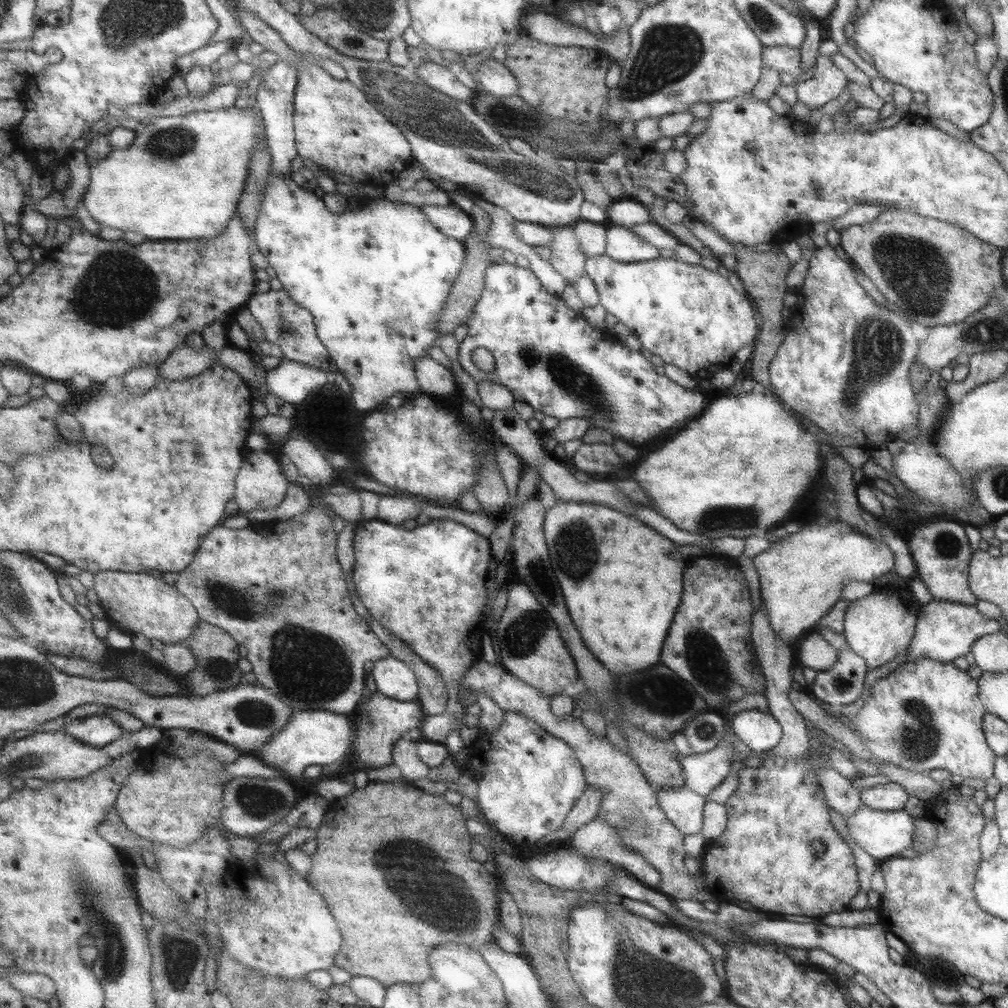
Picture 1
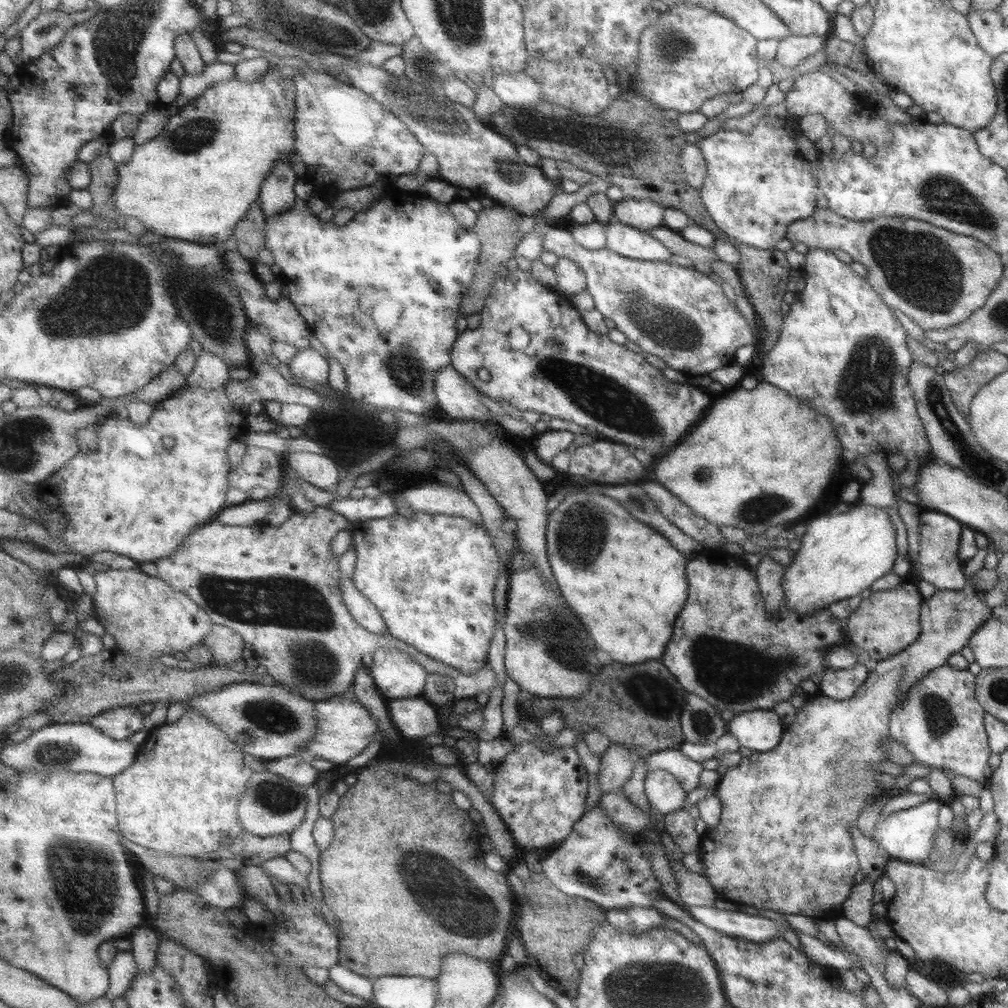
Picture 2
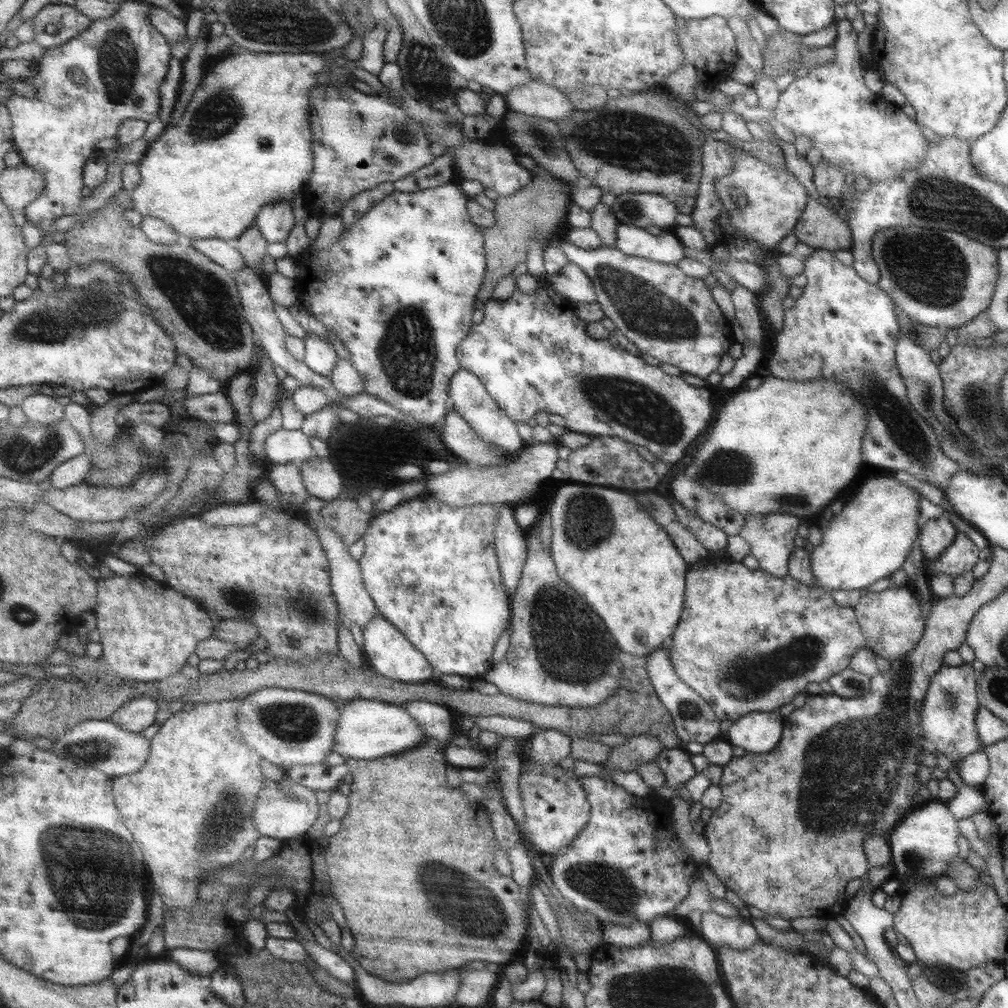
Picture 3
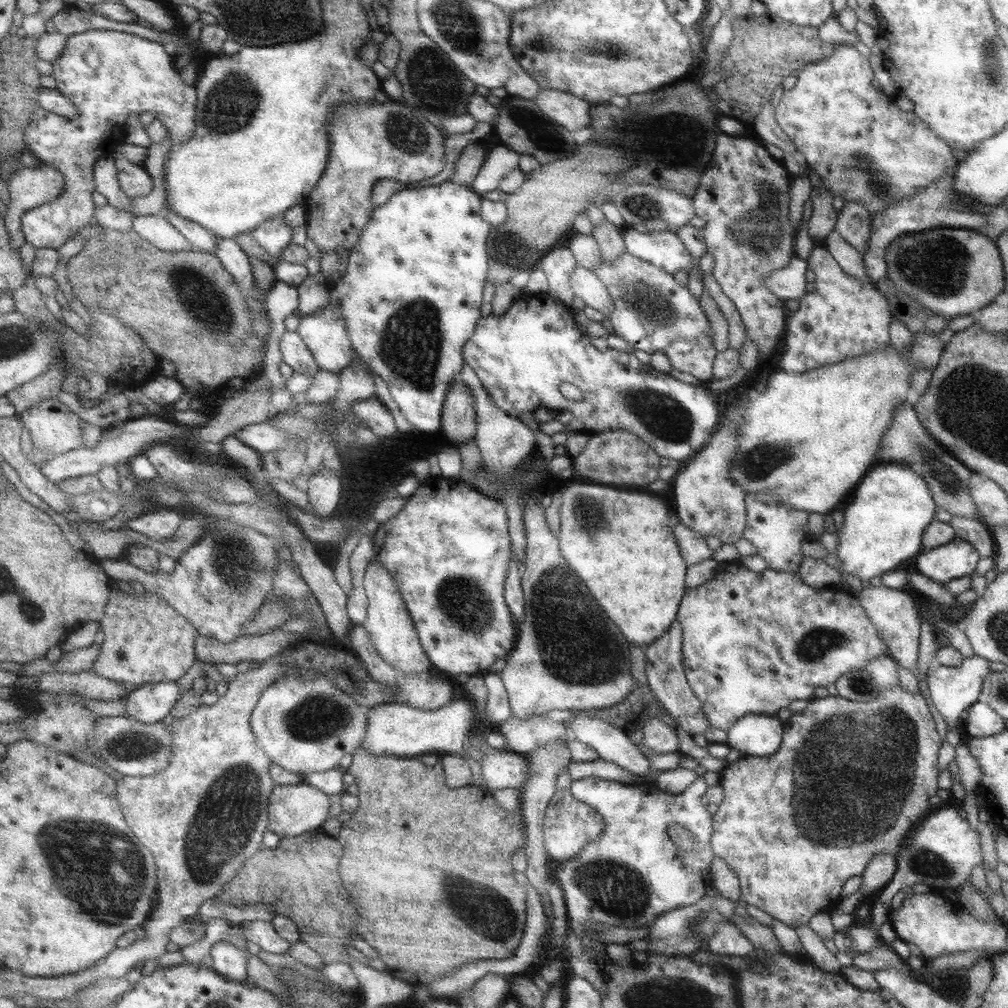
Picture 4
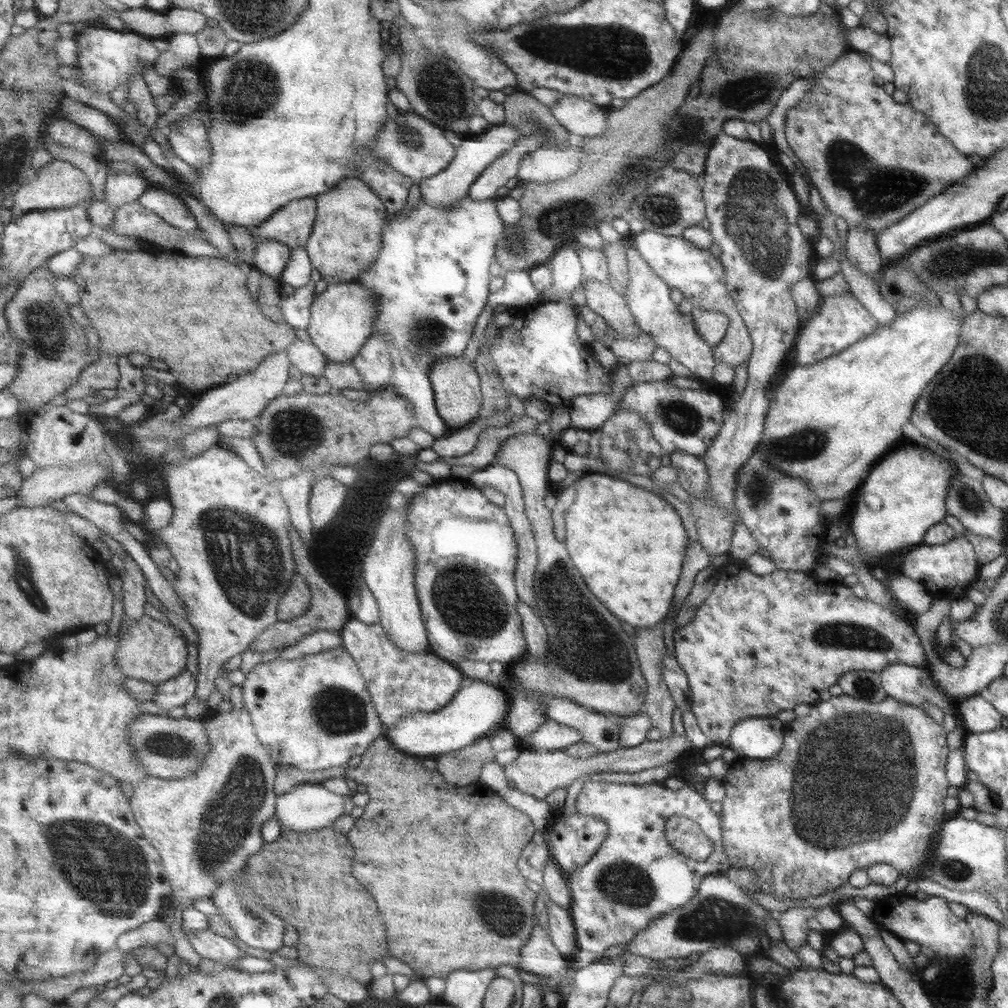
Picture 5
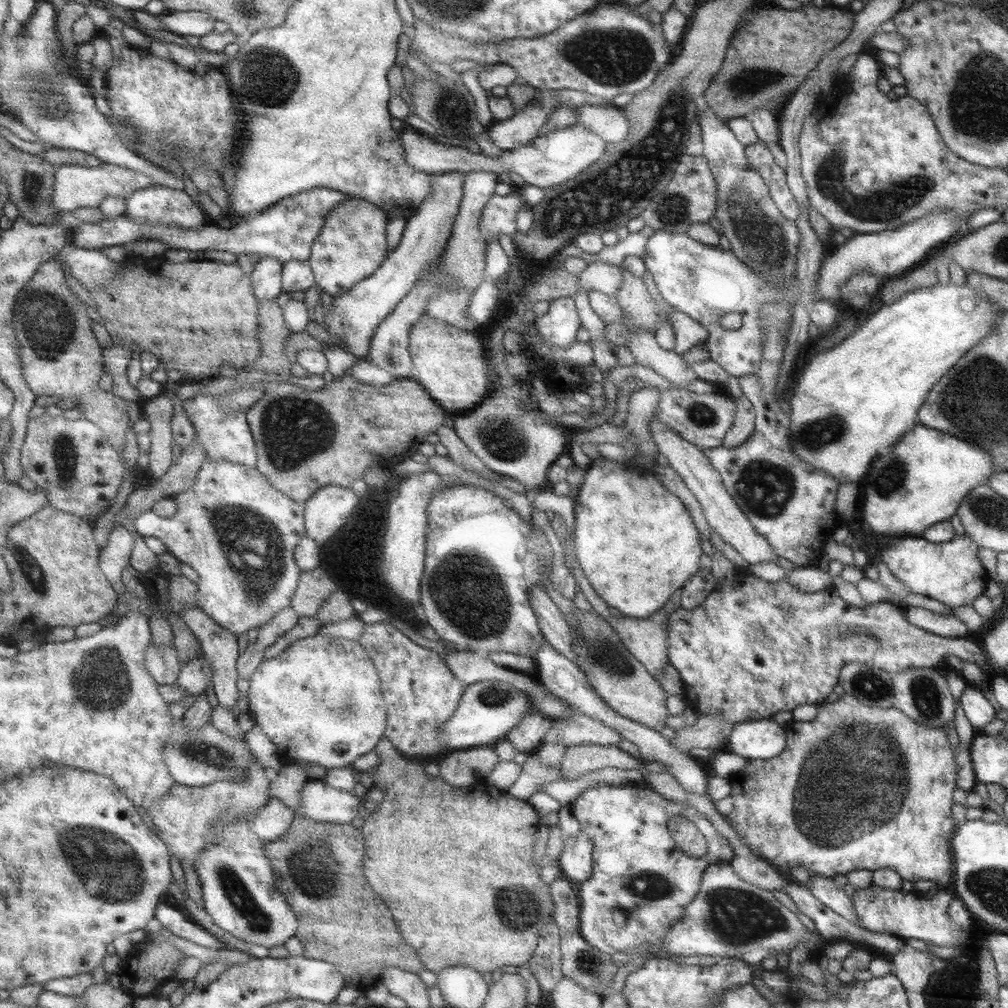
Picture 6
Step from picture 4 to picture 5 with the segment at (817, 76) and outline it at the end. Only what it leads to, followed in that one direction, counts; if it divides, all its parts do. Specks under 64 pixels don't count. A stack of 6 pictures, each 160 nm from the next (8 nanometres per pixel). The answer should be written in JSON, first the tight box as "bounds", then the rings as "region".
{"bounds":[786,50,976,231],"region":[[[847,50],[839,55],[839,57],[826,68],[823,68],[815,77],[815,83],[810,92],[805,96],[803,101],[796,103],[794,107],[786,113],[786,138],[794,155],[800,159],[804,165],[804,173],[811,186],[818,189],[824,205],[828,207],[828,211],[836,217],[844,218],[850,225],[867,226],[874,231],[881,226],[889,227],[914,212],[920,206],[923,206],[930,198],[939,196],[948,189],[952,184],[966,179],[968,175],[974,173],[976,166],[972,164],[968,157],[961,154],[950,141],[948,141],[939,130],[931,123],[931,120],[919,110],[916,110],[909,103],[901,104],[894,100],[892,95],[887,94],[881,86],[874,83],[874,73],[870,67],[870,61],[866,60],[866,55],[860,51]]]}

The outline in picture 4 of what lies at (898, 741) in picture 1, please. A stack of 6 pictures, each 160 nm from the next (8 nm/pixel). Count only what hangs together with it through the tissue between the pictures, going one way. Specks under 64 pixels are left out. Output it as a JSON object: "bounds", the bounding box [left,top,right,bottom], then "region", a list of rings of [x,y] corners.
{"bounds":[927,655,992,730],"region":[[[974,655],[964,658],[959,666],[943,666],[943,664],[936,663],[929,670],[927,682],[930,696],[948,726],[957,728],[957,730],[963,729],[966,712],[972,704],[979,700],[984,679],[992,672],[991,666],[988,660]]]}

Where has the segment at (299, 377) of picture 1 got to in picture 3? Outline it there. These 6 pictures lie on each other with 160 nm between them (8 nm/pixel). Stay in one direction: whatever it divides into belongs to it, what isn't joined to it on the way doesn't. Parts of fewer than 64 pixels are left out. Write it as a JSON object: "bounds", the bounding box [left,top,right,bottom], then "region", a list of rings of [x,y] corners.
{"bounds":[306,333,341,377],"region":[[[310,333],[307,338],[306,362],[320,374],[332,377],[341,361],[336,346],[329,339]]]}

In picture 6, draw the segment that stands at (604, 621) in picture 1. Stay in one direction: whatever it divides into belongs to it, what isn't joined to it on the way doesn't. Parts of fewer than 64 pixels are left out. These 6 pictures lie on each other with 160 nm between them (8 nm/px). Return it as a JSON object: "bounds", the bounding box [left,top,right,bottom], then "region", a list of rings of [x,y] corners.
{"bounds":[574,458,703,618],"region":[[[605,458],[591,460],[587,466],[588,469],[585,474],[585,479],[579,487],[577,497],[574,498],[575,552],[578,554],[580,564],[582,564],[582,570],[586,572],[586,576],[588,576],[588,580],[592,582],[594,590],[598,592],[598,596],[600,596],[602,600],[606,600],[610,606],[622,610],[622,614],[626,614],[626,616],[648,618],[660,611],[660,608],[664,608],[668,600],[670,600],[670,596],[672,596],[678,588],[682,588],[683,584],[686,584],[686,582],[701,569],[700,559],[703,555],[702,546],[700,545],[701,534],[694,525],[692,516],[682,500],[675,494],[672,494],[662,482],[660,482],[660,479],[655,475],[654,471],[645,469],[645,467],[629,465],[625,462],[619,463],[618,461]]]}

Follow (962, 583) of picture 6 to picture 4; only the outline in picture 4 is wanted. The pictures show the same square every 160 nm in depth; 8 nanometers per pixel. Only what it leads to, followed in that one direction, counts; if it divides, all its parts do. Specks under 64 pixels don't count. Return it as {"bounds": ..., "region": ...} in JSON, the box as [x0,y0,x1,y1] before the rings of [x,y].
{"bounds":[916,537,979,584],"region":[[[956,537],[941,547],[923,548],[916,556],[916,570],[941,584],[972,575],[979,560],[979,552],[974,546]]]}

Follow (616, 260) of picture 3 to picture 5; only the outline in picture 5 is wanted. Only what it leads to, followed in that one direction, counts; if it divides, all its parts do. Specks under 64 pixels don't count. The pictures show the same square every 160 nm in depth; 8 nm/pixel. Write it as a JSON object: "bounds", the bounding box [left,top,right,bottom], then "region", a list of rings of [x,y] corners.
{"bounds":[624,247,717,378],"region":[[[627,247],[627,260],[630,282],[627,284],[624,298],[641,328],[641,334],[650,335],[657,347],[665,348],[671,354],[671,358],[678,360],[692,372],[694,378],[713,378],[717,364],[713,357],[713,347],[697,333],[693,317],[680,313],[676,303],[670,299],[671,288],[654,273],[636,247]]]}

